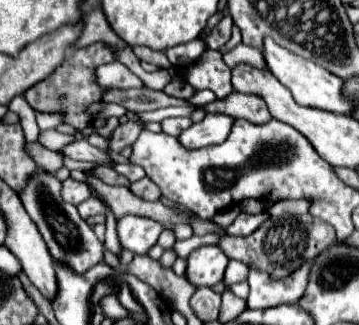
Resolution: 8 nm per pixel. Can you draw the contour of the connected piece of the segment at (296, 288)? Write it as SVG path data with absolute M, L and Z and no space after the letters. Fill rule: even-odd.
M306 263L290 277L280 281L274 281L272 277L268 277L268 273L250 271L248 275L250 293L246 299L246 309L268 309L282 303L296 303L304 295L310 267L312 263Z

